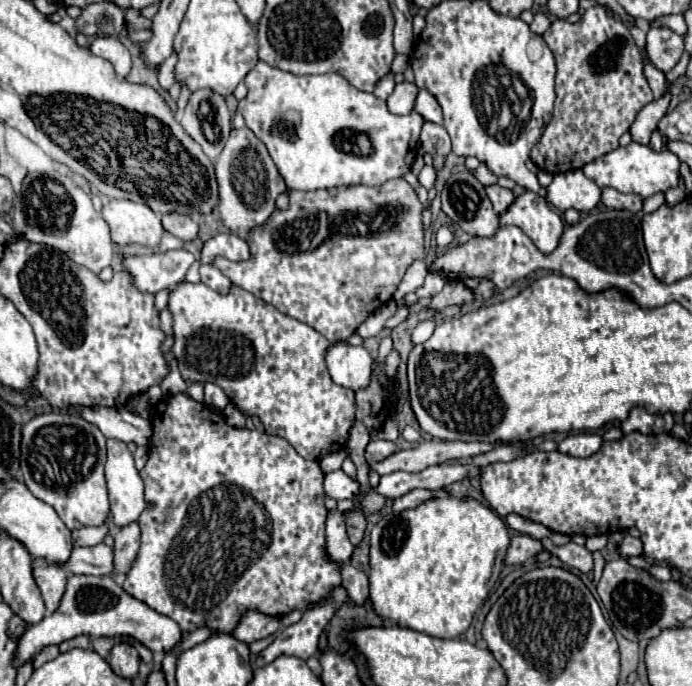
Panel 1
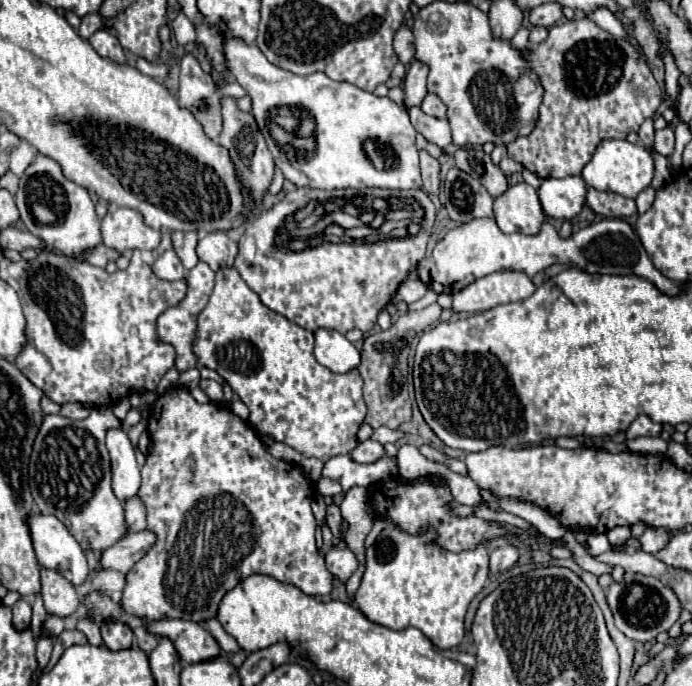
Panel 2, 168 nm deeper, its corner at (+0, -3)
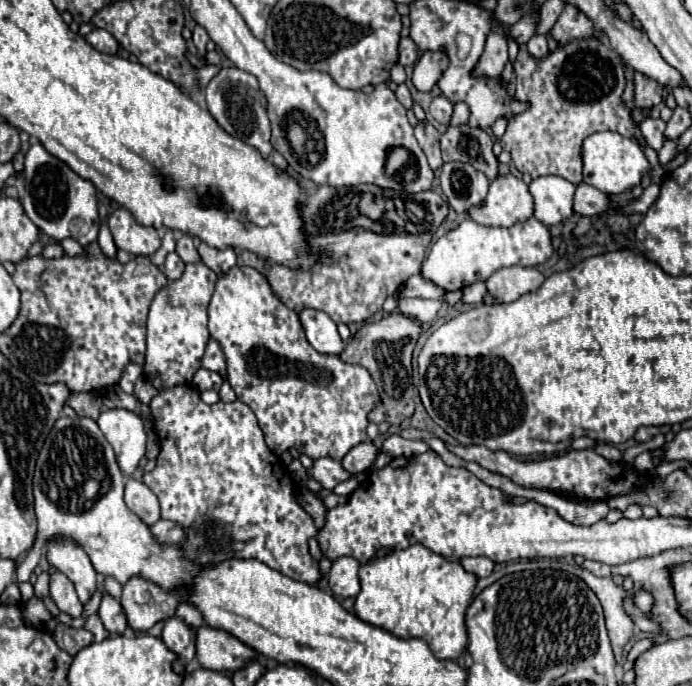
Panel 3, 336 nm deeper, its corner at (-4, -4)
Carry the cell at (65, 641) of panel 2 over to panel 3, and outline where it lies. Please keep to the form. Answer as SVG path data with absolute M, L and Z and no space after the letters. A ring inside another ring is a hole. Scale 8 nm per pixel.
M59 623L53 631L53 639L55 643L59 645L59 649L67 651L69 655L75 655L79 649L87 647L93 643L93 635L87 631L87 629L73 629L73 627L67 627L63 623Z

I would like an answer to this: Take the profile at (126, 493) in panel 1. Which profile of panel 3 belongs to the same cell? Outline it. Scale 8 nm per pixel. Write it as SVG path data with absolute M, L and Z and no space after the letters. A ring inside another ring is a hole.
M107 409L97 419L99 429L111 443L121 473L133 477L139 469L139 461L145 455L145 429L141 417L125 409Z

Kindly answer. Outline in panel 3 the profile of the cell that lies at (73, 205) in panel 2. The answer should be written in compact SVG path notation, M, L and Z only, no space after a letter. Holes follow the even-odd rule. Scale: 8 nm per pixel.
M33 143L25 155L25 195L21 205L27 217L49 237L61 241L73 237L83 247L97 241L99 235L99 213L97 213L97 191L95 187L73 173L63 161L49 155L41 143Z

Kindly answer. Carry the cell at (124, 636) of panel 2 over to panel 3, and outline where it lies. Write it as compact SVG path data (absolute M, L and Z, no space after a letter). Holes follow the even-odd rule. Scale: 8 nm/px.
M103 595L99 613L97 613L105 625L105 629L113 635L123 635L127 629L127 617L121 607L121 603L109 595Z

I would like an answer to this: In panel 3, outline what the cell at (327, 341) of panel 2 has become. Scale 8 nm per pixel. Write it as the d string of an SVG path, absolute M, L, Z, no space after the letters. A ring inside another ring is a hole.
M305 309L303 313L299 313L299 319L303 323L307 341L315 351L319 351L321 355L335 357L339 357L345 351L345 343L337 331L337 325L327 313Z

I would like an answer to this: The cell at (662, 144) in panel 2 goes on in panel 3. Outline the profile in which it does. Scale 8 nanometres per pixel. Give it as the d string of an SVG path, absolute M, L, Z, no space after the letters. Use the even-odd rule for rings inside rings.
M647 117L647 119L641 123L641 133L643 133L647 145L649 145L651 149L655 149L655 151L659 151L659 149L663 147L663 143L665 143L663 131L665 131L665 121L661 121L661 119Z

